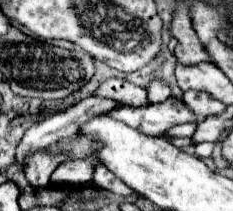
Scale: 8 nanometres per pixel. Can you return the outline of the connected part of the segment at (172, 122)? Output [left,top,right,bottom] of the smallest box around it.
[110,96,198,136]

